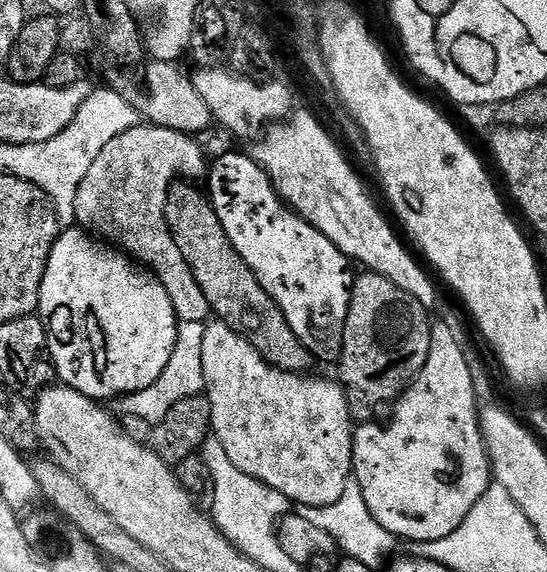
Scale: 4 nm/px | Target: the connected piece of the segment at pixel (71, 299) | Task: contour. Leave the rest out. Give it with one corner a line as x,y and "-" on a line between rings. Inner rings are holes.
69,227
58,234
44,269
37,313
46,322
49,352
60,382
98,401
117,399
153,385
173,355
180,327
173,303
153,273
79,227

